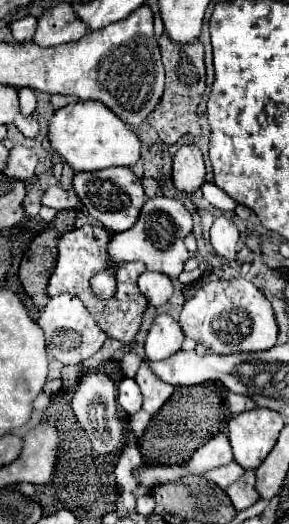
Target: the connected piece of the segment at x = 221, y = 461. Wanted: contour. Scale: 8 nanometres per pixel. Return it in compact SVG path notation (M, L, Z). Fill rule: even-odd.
M221 432L221 434L213 436L205 446L195 450L185 464L173 466L171 470L173 470L173 474L177 478L189 476L189 474L199 474L201 476L207 470L213 470L213 468L219 468L219 466L227 466L231 460L233 460L233 454L229 450L229 440Z

